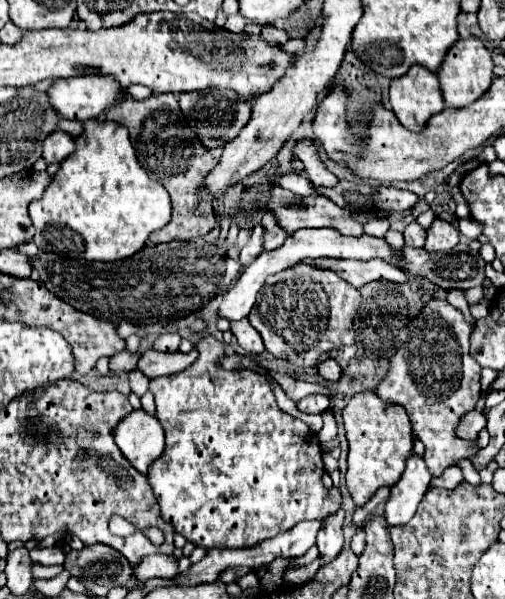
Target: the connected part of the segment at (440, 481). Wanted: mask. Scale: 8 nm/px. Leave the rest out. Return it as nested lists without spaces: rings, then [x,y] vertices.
[[[453,465],[453,467],[447,467],[447,469],[443,471],[443,475],[433,477],[433,479],[431,479],[431,483],[429,483],[429,487],[445,487],[445,489],[455,489],[455,485],[459,485],[459,481],[461,481],[461,479],[463,479],[461,469],[459,469],[457,465]]]

